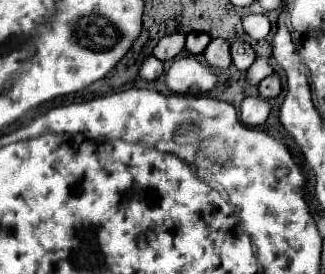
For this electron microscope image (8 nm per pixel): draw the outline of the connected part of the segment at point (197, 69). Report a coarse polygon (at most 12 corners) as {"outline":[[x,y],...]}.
{"outline":[[179,57],[165,75],[177,95],[207,93],[217,77],[195,57]]}

